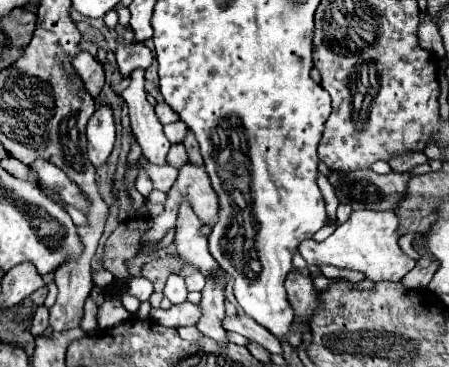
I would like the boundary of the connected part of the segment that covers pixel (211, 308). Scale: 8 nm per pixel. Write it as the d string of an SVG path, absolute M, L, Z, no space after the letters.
M207 282L201 292L203 298L199 302L201 318L197 322L197 330L215 342L227 342L227 330L223 328L223 318L225 318L223 288L225 286L213 286L213 282Z

